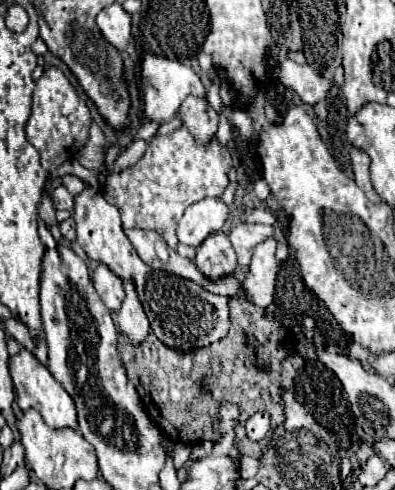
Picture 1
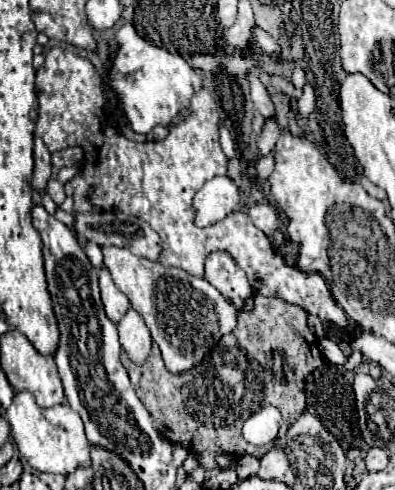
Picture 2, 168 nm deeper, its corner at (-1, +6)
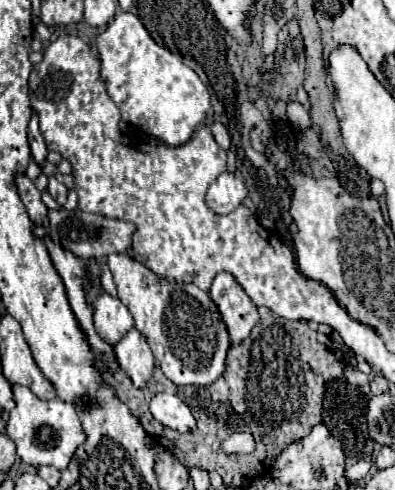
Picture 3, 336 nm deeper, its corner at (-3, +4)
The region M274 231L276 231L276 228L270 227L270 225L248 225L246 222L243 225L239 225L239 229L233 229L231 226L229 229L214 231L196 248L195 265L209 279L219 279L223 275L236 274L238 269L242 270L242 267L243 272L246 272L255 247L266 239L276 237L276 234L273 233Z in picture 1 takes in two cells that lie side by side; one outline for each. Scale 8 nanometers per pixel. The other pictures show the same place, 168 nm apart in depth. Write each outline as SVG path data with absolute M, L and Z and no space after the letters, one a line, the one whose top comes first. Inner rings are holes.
M246 222L239 225L239 229L233 229L232 226L227 229L229 240L236 251L239 269L243 267L243 272L248 270L255 247L266 239L276 237L274 231L276 228L270 225L248 225Z
M227 229L214 231L196 248L195 265L209 279L238 273L238 258Z

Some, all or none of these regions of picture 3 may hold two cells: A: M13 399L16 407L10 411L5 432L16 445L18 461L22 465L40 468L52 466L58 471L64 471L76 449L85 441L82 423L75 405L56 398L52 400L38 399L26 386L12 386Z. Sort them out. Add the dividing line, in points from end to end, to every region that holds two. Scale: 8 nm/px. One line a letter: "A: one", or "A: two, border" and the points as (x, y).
A: one

